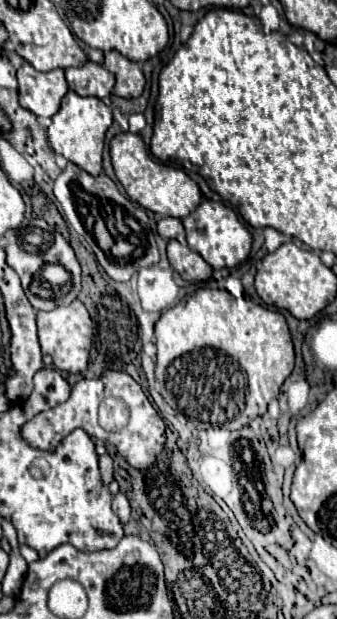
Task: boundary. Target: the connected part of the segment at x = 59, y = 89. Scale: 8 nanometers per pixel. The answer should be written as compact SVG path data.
M29 62L17 70L19 82L19 104L35 116L51 118L67 92L67 82L61 68L51 72L39 72Z

